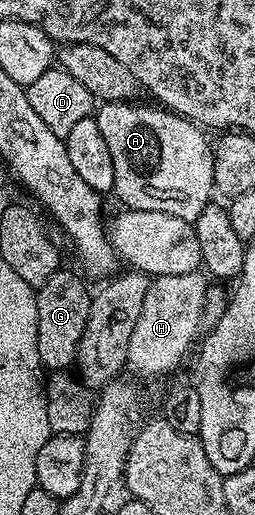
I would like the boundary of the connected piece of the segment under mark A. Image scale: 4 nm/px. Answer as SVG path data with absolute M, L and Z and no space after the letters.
M109 101L100 104L94 114L97 127L101 127L101 135L105 135L105 143L109 146L109 155L113 159L114 196L119 196L128 209L161 211L165 215L177 215L177 219L193 223L201 215L201 211L205 211L215 189L212 142L194 121L188 121L170 109L156 107L154 104L139 104Z

